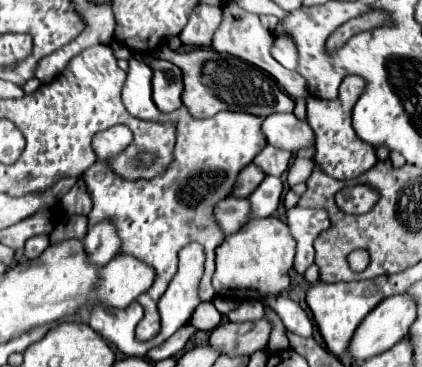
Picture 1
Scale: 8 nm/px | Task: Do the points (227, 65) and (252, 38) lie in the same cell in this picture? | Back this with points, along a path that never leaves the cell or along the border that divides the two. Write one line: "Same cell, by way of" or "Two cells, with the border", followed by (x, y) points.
Two cells, with the border (214, 47), (222, 54), (241, 58), (265, 70), (277, 81), (279, 87), (285, 93), (288, 93), (288, 96), (295, 99)

